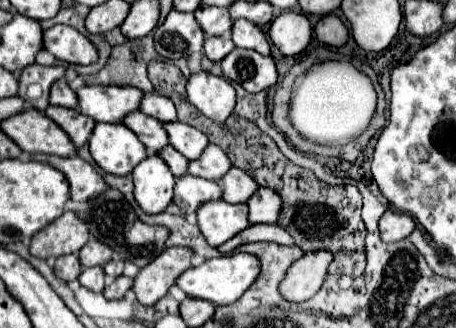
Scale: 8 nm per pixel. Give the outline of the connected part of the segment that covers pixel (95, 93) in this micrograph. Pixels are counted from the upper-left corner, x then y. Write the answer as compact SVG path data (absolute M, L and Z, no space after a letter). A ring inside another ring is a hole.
M82 86L76 90L80 112L96 122L120 122L126 114L138 110L142 90L122 86Z

